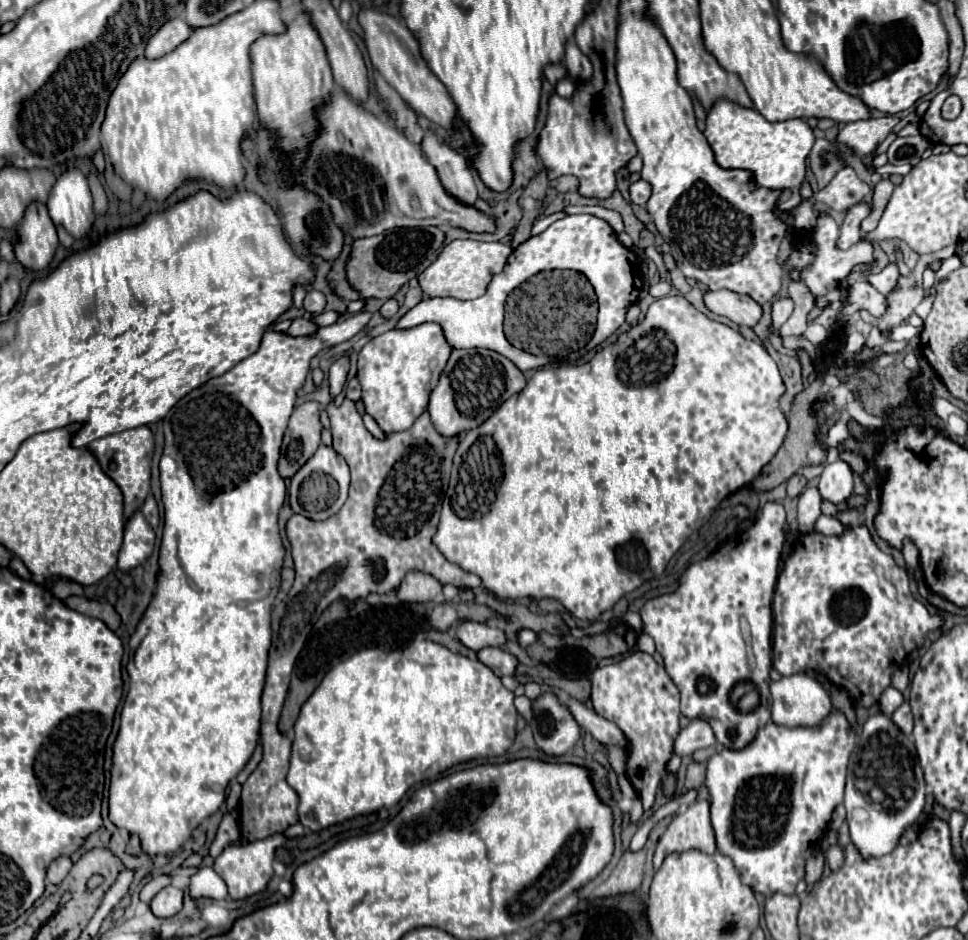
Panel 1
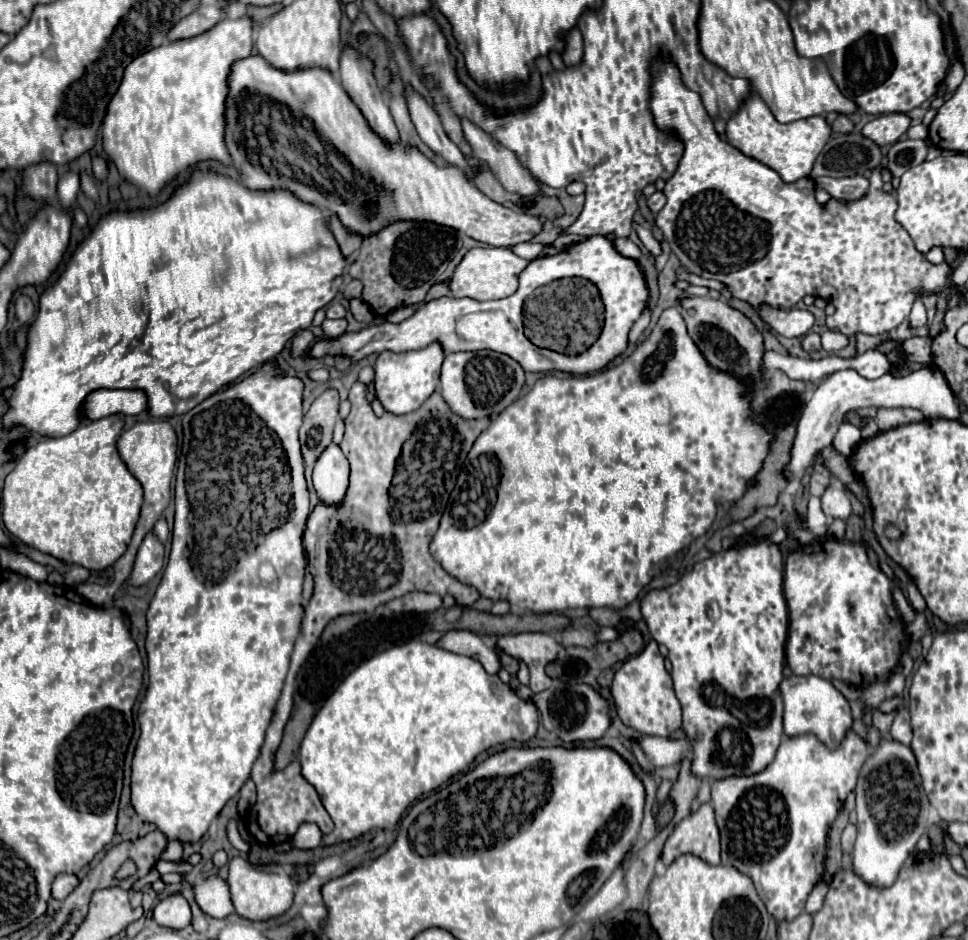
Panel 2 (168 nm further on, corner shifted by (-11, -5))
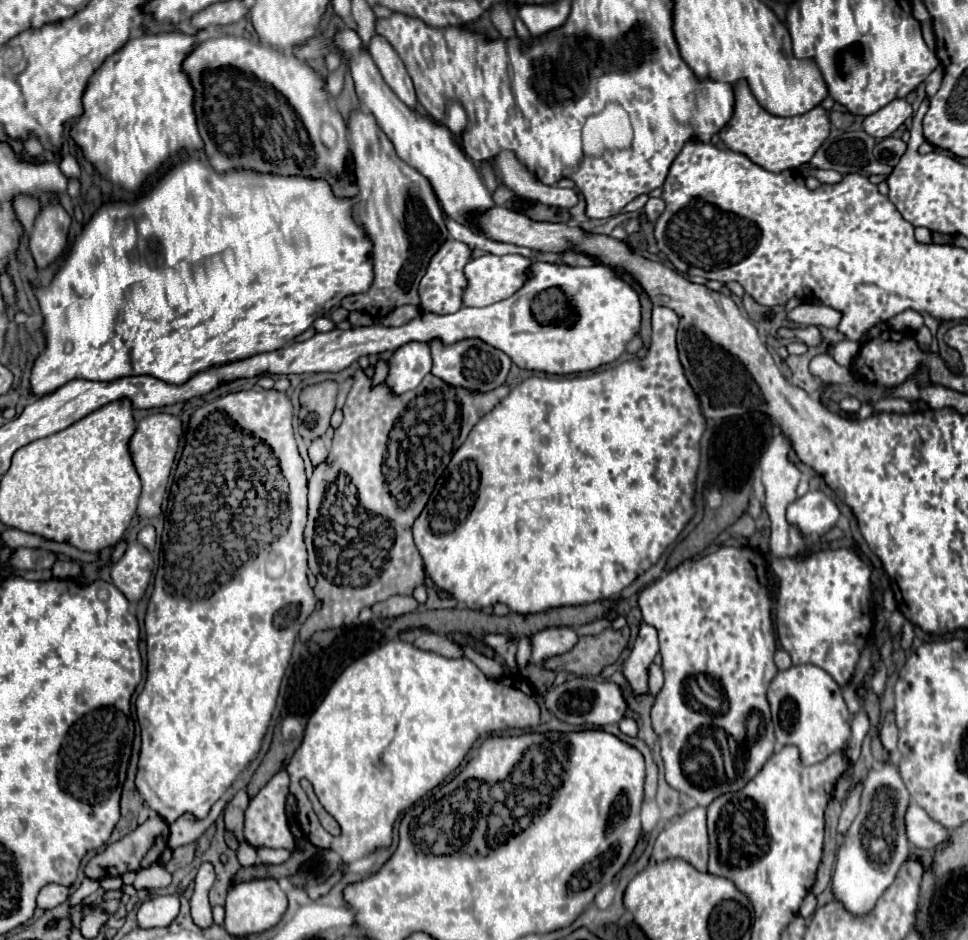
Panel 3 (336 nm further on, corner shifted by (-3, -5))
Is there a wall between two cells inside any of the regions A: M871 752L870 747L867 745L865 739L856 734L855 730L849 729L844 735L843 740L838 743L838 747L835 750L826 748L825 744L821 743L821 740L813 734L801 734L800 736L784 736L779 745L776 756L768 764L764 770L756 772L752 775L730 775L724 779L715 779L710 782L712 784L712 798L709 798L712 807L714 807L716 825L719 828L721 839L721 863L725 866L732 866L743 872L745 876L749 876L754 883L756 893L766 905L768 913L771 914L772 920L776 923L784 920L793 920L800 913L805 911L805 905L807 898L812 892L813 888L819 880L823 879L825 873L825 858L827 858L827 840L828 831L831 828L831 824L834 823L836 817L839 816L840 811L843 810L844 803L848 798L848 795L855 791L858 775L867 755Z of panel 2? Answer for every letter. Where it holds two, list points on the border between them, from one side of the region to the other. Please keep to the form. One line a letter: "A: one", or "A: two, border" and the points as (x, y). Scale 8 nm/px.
A: one

